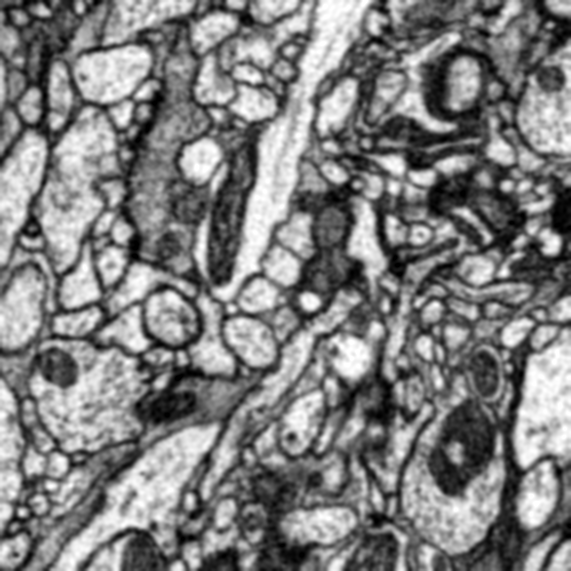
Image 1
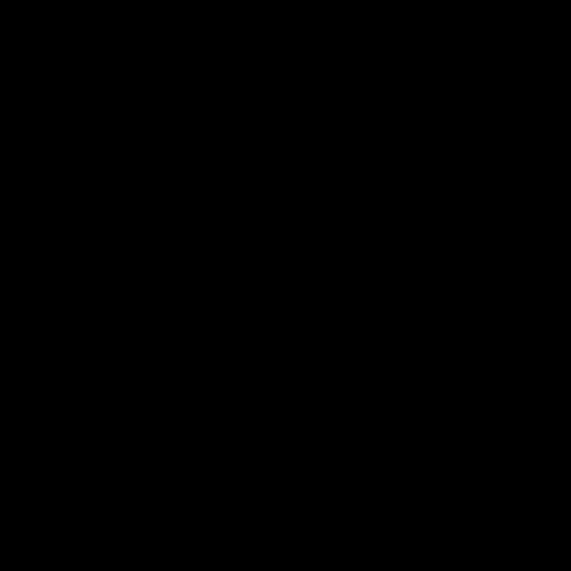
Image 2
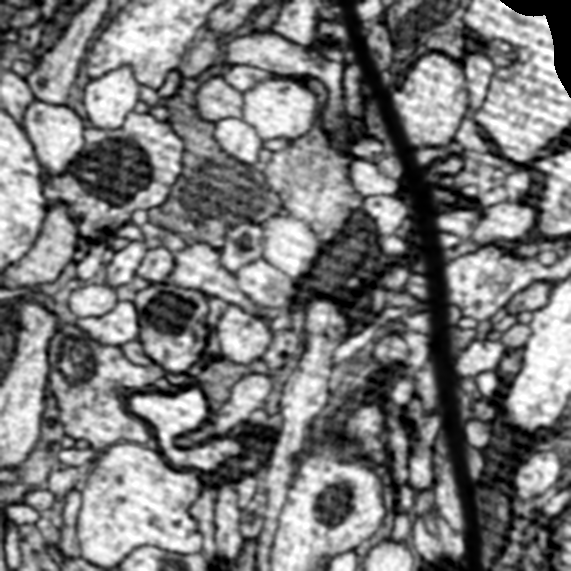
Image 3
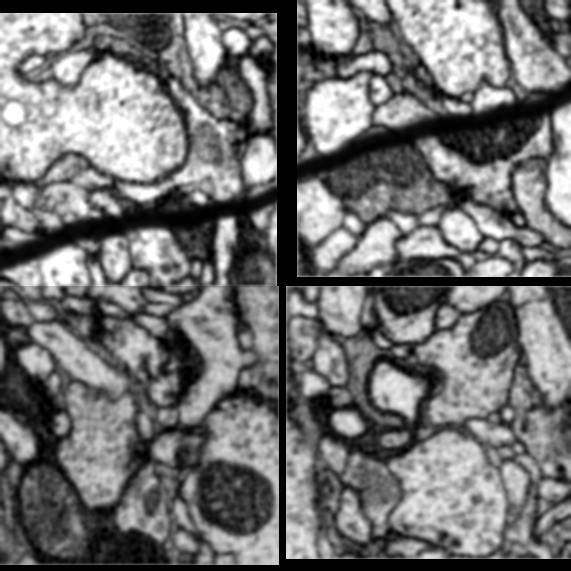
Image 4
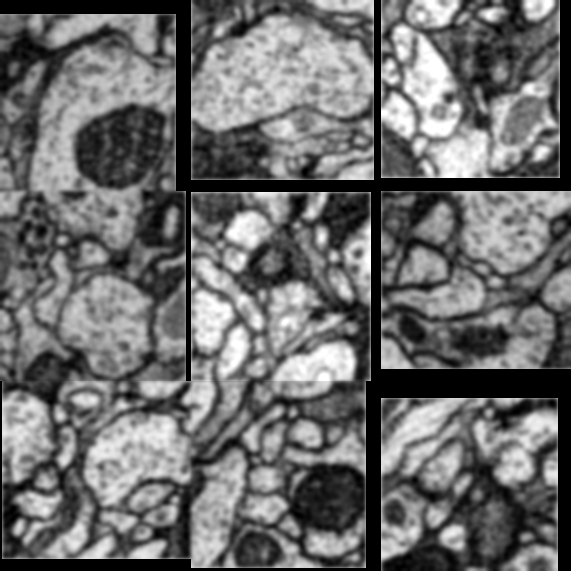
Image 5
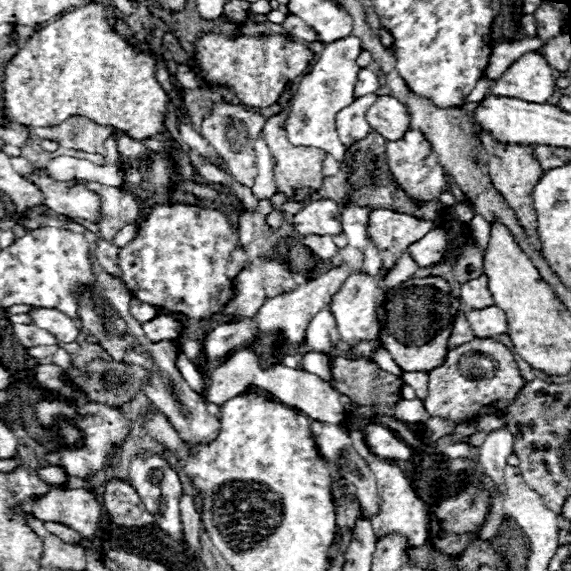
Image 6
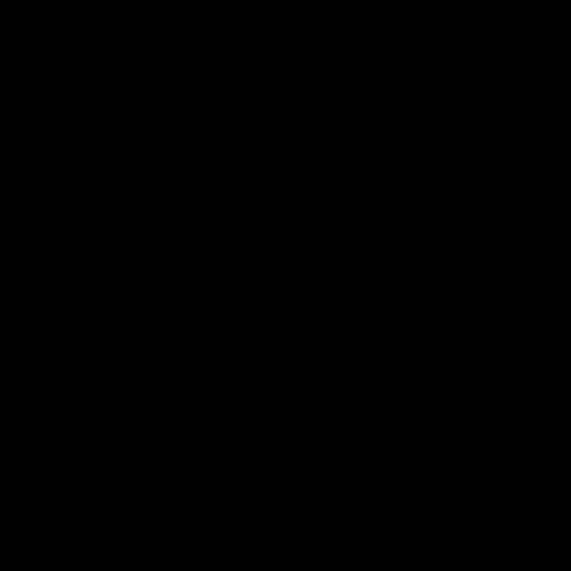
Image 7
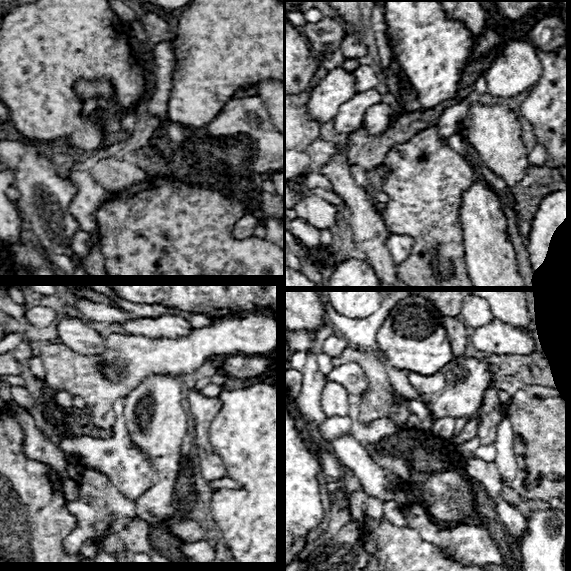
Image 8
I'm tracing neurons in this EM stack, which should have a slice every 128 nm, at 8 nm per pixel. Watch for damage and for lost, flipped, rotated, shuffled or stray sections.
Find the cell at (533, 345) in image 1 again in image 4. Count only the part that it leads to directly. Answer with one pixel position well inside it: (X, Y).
(15, 313)

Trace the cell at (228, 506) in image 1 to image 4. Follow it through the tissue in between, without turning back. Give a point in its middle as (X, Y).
(336, 454)

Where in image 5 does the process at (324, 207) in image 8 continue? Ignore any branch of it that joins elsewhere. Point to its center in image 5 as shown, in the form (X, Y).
(249, 230)

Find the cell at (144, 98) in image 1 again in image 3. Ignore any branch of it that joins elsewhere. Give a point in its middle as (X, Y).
(147, 96)

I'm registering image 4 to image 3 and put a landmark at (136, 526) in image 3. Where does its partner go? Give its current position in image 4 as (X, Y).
(446, 511)

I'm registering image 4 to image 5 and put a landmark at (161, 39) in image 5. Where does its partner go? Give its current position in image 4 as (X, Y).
(194, 390)

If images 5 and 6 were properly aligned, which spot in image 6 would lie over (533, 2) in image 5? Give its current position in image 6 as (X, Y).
(215, 14)

